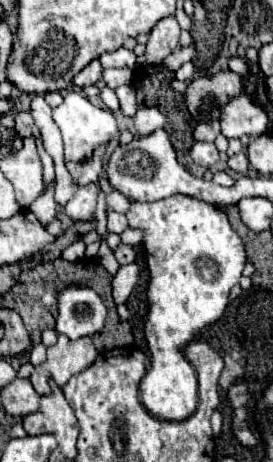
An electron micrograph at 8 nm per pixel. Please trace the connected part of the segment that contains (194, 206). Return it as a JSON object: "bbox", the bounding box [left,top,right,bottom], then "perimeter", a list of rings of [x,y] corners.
{"bbox":[125,194,247,420],"perimeter":[[[175,194],[157,202],[135,202],[129,200],[129,210],[125,212],[129,228],[143,230],[143,246],[147,250],[147,268],[149,268],[149,312],[145,318],[145,340],[151,352],[151,366],[141,380],[141,402],[159,420],[185,420],[197,408],[197,374],[191,362],[185,356],[185,346],[191,344],[203,328],[217,322],[229,304],[229,292],[239,284],[243,268],[247,262],[243,240],[231,228],[227,214],[205,200]]]}

